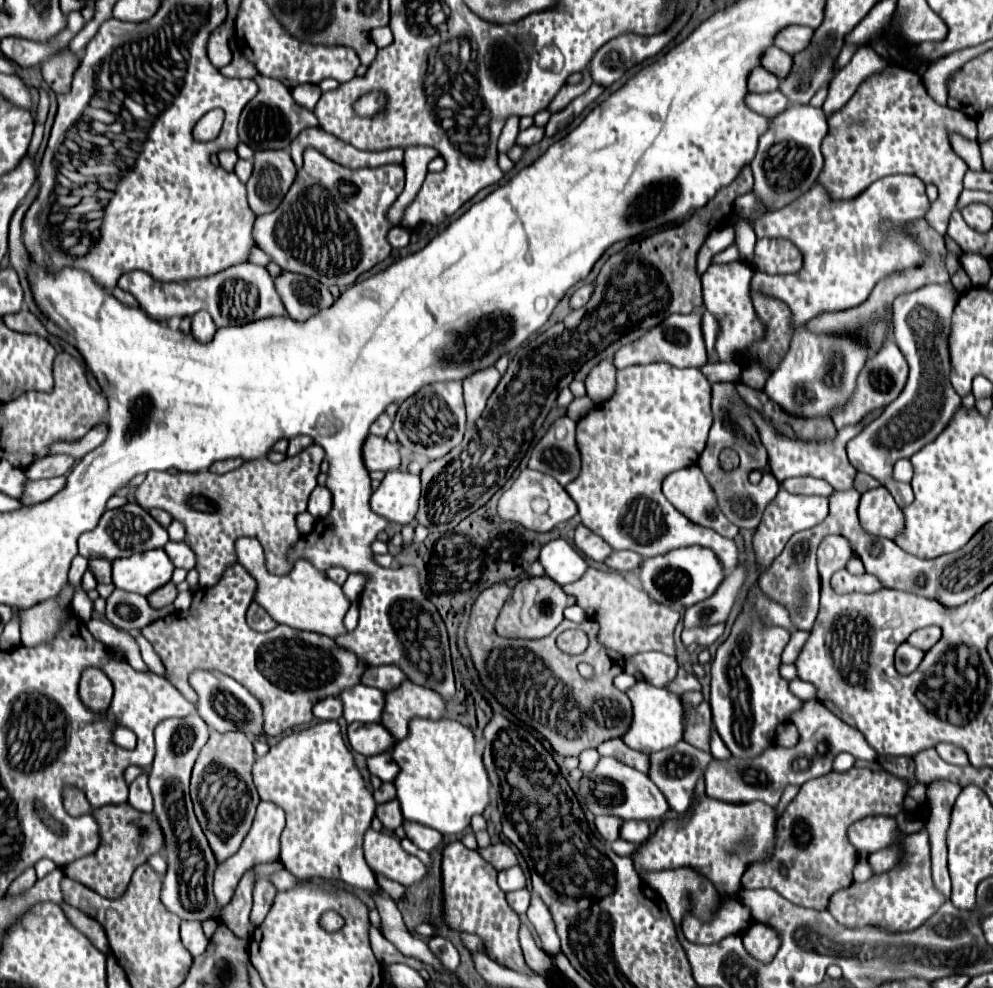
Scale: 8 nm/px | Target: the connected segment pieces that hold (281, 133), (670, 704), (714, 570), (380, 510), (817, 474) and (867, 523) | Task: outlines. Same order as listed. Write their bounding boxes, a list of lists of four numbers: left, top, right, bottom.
[[238,76,318,152],[622,682,684,754],[640,546,724,608],[370,470,420,524],[752,410,862,490],[858,486,904,540]]

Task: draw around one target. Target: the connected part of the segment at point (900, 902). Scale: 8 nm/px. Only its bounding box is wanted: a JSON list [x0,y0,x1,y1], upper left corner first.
[828,830,944,932]

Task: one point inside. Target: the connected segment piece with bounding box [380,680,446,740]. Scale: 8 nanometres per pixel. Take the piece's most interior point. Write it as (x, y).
(410, 700)

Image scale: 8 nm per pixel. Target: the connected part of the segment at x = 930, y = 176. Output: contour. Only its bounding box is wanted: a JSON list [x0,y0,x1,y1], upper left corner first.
[818,66,976,234]

